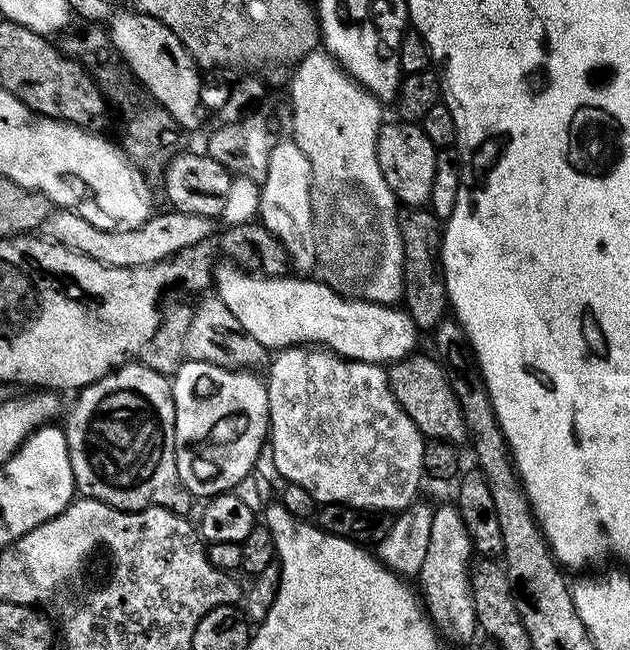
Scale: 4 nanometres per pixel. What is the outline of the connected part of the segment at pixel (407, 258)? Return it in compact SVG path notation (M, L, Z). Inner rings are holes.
M427 207L408 208L401 211L399 217L402 250L404 251L404 298L402 304L417 329L431 330L440 320L445 319L450 308L444 281L444 265L440 262L442 222Z

